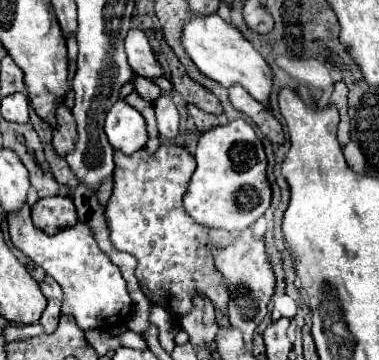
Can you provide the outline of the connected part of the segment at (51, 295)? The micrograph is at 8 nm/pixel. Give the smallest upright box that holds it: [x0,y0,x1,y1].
[40,277,64,301]

